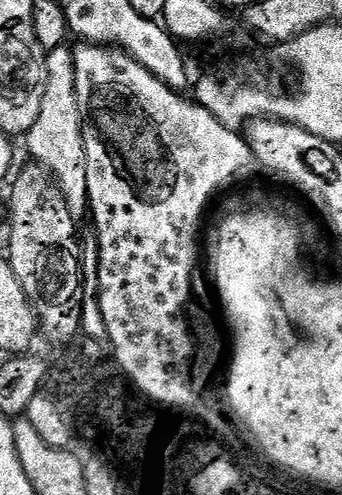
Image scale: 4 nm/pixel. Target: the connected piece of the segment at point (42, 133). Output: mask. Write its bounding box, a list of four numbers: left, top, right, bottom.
[26,47,89,221]

